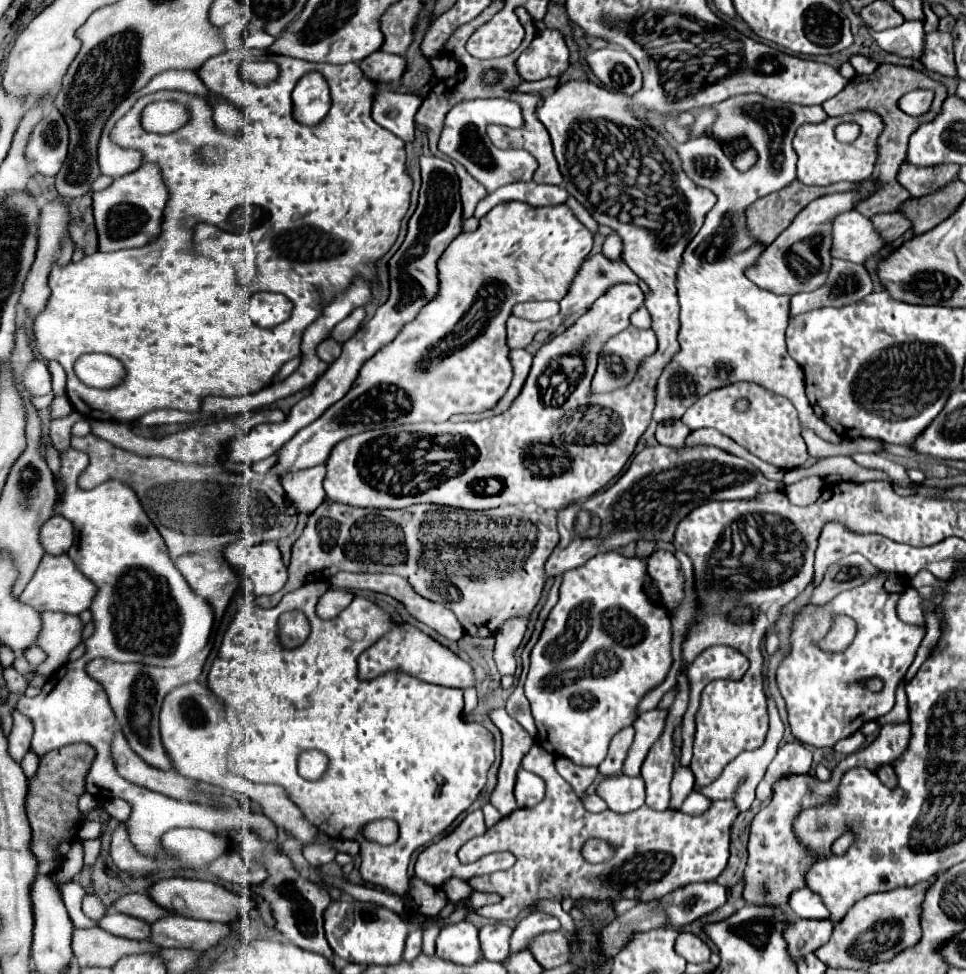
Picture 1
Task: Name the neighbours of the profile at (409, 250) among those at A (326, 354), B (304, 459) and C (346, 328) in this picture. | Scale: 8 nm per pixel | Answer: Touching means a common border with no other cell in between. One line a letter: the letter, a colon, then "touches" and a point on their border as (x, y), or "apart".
A: touches (338, 356)
B: touches (381, 347)
C: touches (354, 334)

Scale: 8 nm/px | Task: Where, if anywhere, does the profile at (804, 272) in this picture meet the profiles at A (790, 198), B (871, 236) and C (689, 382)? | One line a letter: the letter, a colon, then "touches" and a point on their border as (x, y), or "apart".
A: touches (810, 202)
B: touches (832, 230)
C: touches (757, 284)

